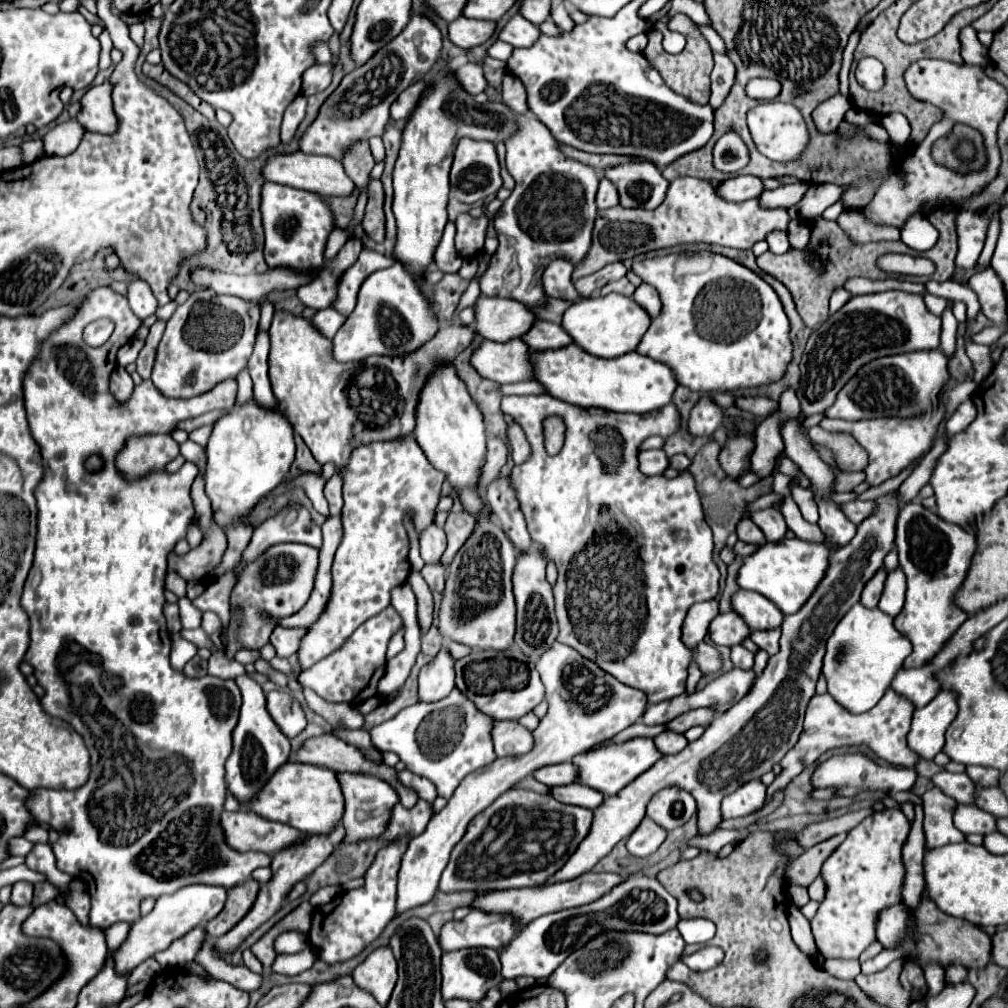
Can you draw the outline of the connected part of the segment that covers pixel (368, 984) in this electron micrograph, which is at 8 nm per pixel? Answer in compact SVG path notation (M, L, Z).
M378 947L372 951L366 961L354 969L352 979L360 989L368 991L382 1007L386 1007L396 985L396 959L392 949Z

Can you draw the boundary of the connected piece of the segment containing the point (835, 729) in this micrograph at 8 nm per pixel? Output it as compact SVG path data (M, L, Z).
M892 689L886 691L886 695L866 713L854 715L840 707L828 693L824 695L814 695L808 709L806 709L806 719L804 719L804 731L800 735L800 741L786 753L782 759L782 773L774 779L774 783L768 787L768 799L772 799L772 793L786 787L806 765L812 765L824 751L844 747L844 745L868 745L878 757L886 759L892 765L908 767L914 769L920 761L920 755L910 751L906 743L906 735L910 731L910 721L912 721L914 707L910 701L904 697L896 695Z

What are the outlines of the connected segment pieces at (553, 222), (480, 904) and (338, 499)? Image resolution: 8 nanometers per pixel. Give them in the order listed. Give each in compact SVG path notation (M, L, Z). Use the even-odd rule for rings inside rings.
M518 115L518 131L514 131L514 135L510 135L510 139L506 139L506 167L508 167L510 175L514 177L516 187L514 187L512 195L504 201L502 211L494 217L494 227L498 231L500 247L492 255L490 267L480 281L480 289L488 297L496 295L496 297L516 299L532 309L536 303L544 301L542 271L550 263L550 259L564 257L570 263L578 263L590 249L592 227L594 227L594 219L596 219L596 211L598 211L598 207L596 207L598 177L592 167L564 157L558 151L556 139L544 127L544 123L538 119L530 119L526 115ZM512 265L518 265L518 269L520 269L520 285L514 291L508 291L504 287L504 273Z
M586 873L582 877L564 881L564 883L554 883L548 887L530 887L530 889L510 889L510 891L494 891L488 895L482 895L474 901L474 907L484 909L488 913L512 913L516 915L524 925L528 925L532 919L546 915L546 913L554 913L554 911L562 911L562 909L570 909L570 907L580 907L584 903L592 903L596 899L600 899L602 895L610 893L618 883L622 883L624 877L618 873Z
M334 473L326 487L324 487L324 495L330 503L330 515L340 515L342 509L342 477L338 477L338 473Z

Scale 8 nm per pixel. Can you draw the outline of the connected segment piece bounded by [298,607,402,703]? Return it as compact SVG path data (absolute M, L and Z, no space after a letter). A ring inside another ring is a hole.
M386 607L376 617L370 617L368 621L364 621L350 635L350 639L346 641L344 647L330 653L330 655L318 661L314 667L302 671L298 675L298 681L304 687L314 689L322 699L334 701L334 703L340 703L340 701L362 703L362 701L374 697L376 695L376 685L382 679L384 669L386 669L386 645L388 645L390 637L400 629L400 625L402 625L400 615L392 607Z

